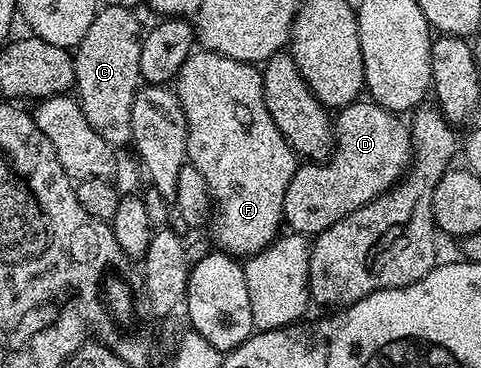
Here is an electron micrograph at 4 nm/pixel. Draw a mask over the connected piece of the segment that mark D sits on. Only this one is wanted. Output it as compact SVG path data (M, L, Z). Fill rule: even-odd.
M357 100L349 106L339 107L337 114L340 115L334 118L334 153L321 162L308 160L297 165L290 180L290 188L284 197L284 222L291 233L315 236L338 224L338 220L350 216L350 212L373 202L396 185L412 160L412 131L409 123L400 119L403 117L399 113L382 108L371 100Z

